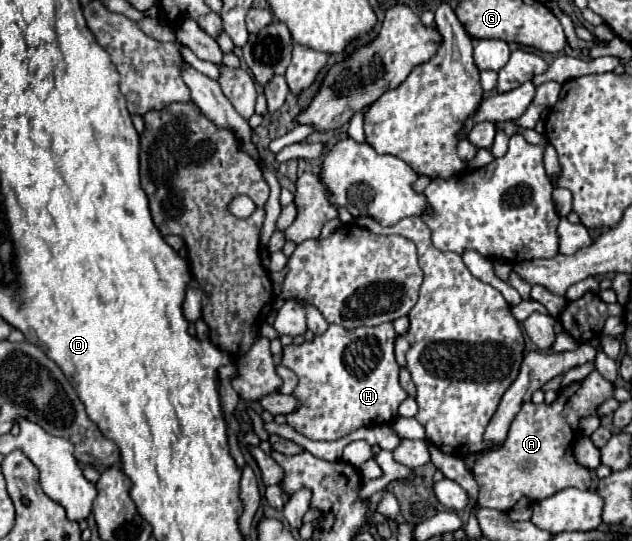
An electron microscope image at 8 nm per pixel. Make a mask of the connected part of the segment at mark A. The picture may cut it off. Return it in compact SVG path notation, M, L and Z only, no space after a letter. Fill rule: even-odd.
M598 371L586 379L562 387L554 403L522 405L522 411L510 423L510 433L502 449L483 454L473 467L474 479L480 487L478 505L498 511L510 511L522 497L538 503L566 487L588 489L592 475L580 467L572 455L572 445L578 439L578 423L582 417L598 415L596 409L614 395L614 383L606 381Z

